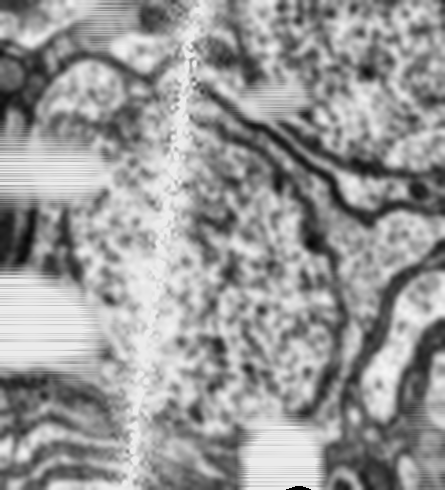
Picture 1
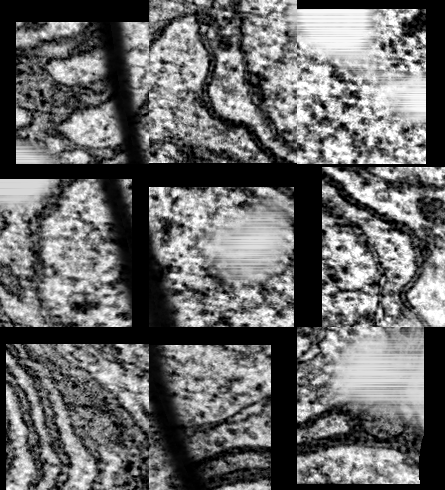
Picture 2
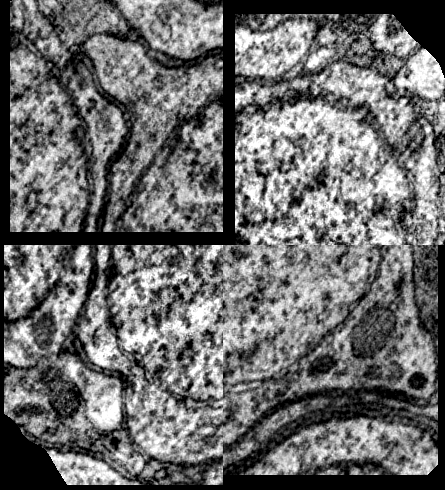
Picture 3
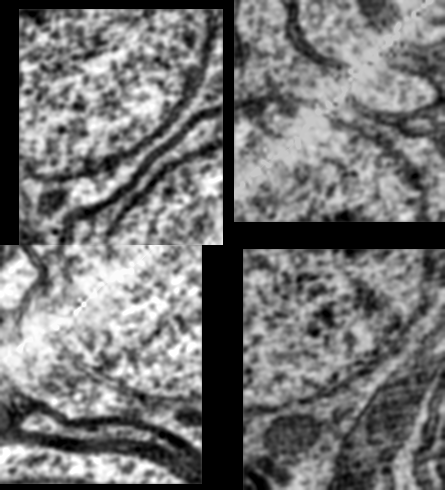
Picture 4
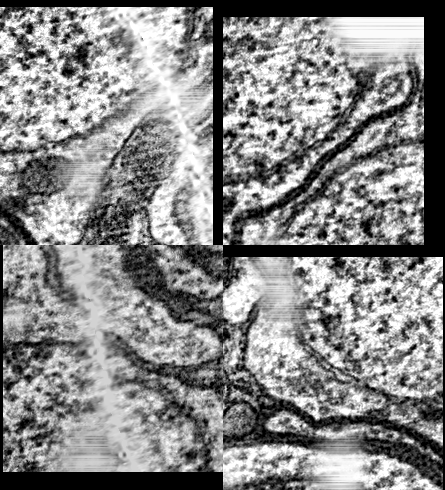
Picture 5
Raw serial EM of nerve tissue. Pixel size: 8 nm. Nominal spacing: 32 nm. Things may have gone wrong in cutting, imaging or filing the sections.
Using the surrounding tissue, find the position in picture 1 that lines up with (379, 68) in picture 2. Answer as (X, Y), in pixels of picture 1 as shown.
(367, 31)

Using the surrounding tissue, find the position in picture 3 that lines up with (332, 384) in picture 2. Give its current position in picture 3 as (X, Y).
(197, 442)

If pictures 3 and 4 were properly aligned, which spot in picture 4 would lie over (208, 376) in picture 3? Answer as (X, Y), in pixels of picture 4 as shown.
(91, 338)

